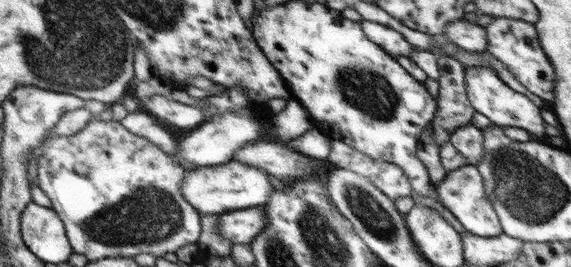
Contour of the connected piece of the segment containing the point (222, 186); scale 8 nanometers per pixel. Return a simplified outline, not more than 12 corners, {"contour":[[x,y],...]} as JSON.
{"contour":[[234,160],[188,171],[205,216],[270,203],[271,172]]}

